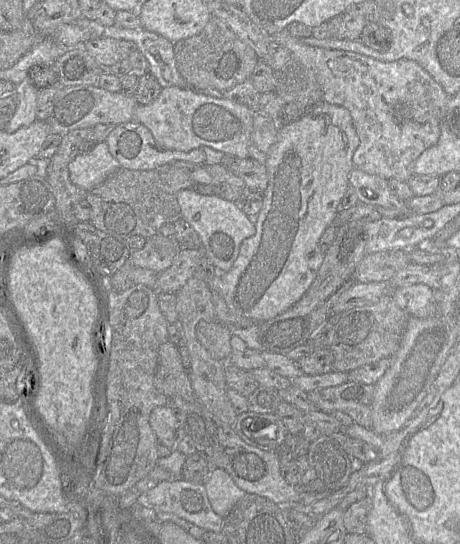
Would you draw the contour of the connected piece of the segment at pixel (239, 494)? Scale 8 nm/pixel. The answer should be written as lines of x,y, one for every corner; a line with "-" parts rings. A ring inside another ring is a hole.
213,467
203,484
213,510
223,518
246,494
223,468

